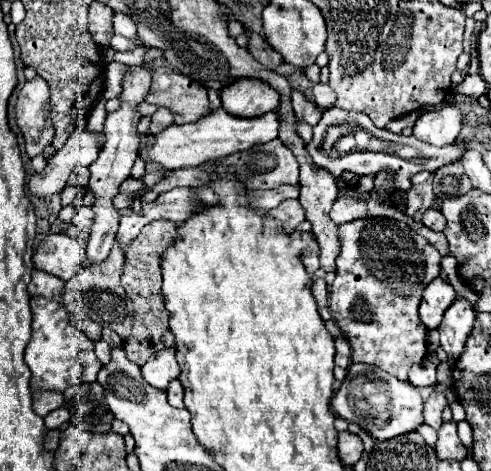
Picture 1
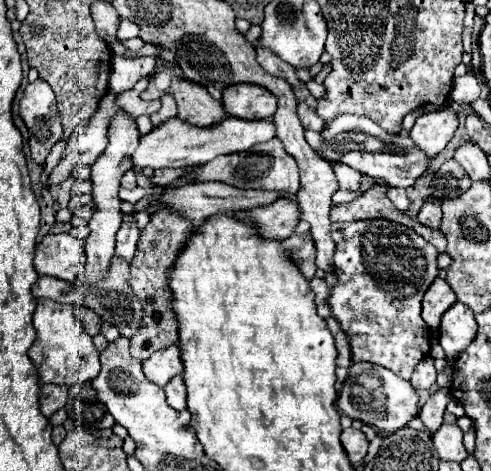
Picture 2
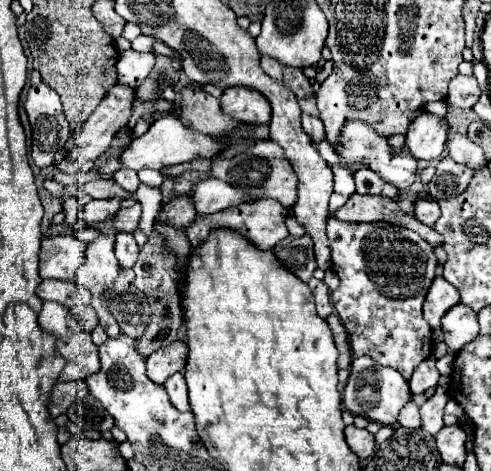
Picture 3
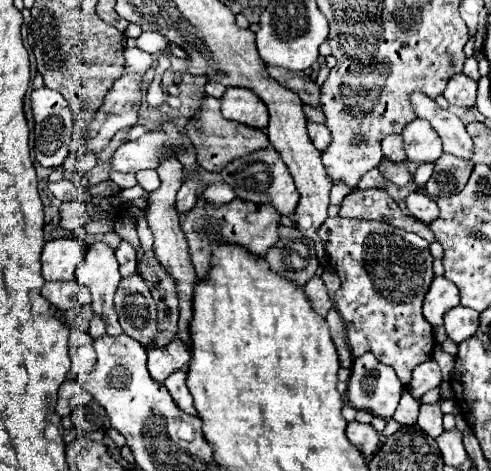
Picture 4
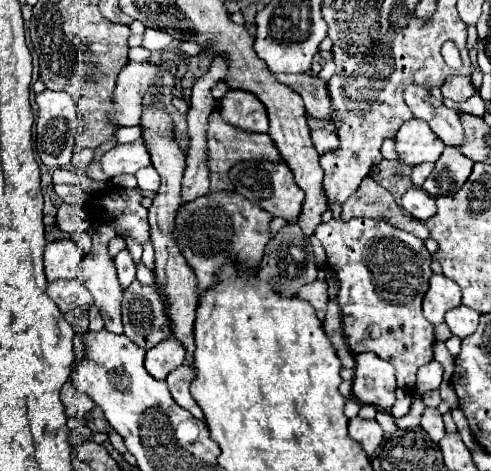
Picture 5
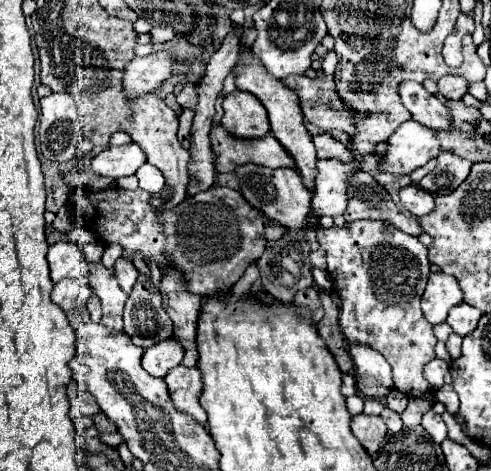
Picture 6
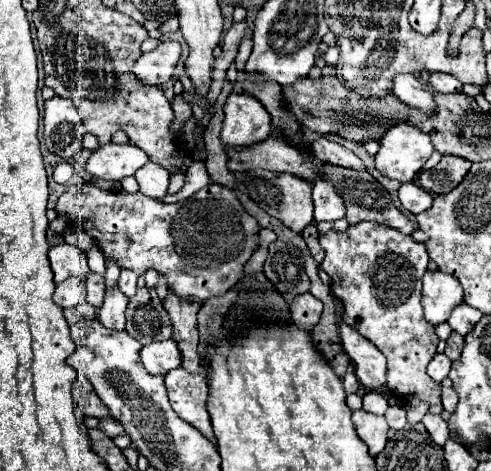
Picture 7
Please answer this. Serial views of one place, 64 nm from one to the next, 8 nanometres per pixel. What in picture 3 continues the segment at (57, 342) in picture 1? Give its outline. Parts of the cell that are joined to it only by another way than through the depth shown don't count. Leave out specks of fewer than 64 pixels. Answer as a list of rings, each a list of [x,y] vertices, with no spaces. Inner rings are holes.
[[[44,302],[38,316],[42,328],[58,338],[58,352],[66,358],[66,368],[60,374],[62,382],[86,380],[100,370],[98,350],[86,330],[82,330],[70,316],[68,308],[56,302]]]

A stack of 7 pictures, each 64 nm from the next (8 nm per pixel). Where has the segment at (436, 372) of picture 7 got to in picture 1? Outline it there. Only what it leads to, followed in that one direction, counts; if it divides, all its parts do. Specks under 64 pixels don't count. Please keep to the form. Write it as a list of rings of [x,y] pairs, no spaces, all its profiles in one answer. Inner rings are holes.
[[[424,358],[420,364],[412,366],[412,372],[408,374],[408,382],[412,386],[434,386],[436,384],[436,366],[432,364],[432,360]]]

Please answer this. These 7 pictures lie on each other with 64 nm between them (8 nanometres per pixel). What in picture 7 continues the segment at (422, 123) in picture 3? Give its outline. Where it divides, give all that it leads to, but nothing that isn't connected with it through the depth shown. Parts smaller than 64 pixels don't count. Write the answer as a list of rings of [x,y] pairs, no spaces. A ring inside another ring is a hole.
[[[398,124],[392,130],[388,130],[380,140],[380,150],[376,154],[376,170],[386,178],[392,178],[398,182],[412,182],[432,152],[434,152],[434,146],[428,134],[416,130],[412,124]]]

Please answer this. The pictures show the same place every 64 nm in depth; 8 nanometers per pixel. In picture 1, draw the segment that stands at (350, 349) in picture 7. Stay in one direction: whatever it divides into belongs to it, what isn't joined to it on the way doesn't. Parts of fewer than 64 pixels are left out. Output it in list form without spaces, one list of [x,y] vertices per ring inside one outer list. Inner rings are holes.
[[[352,364],[346,372],[348,374],[340,390],[332,398],[332,410],[336,416],[348,422],[356,422],[378,440],[388,440],[392,436],[412,432],[424,422],[420,392],[410,382],[398,380],[388,372],[368,364]]]

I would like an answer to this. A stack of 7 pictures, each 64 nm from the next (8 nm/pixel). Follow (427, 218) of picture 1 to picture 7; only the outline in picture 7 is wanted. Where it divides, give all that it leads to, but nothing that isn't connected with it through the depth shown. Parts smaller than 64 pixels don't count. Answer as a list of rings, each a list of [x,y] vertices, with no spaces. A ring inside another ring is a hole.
[[[406,182],[400,186],[398,190],[398,196],[400,196],[400,202],[406,210],[410,210],[412,214],[420,214],[424,210],[428,210],[428,206],[432,206],[432,196],[420,188],[416,182]]]

